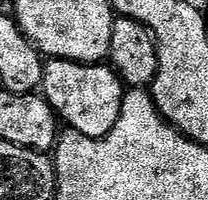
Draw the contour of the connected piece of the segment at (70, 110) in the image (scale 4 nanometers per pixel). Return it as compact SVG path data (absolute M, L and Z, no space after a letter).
M46 58L43 61L42 97L69 129L89 138L103 138L112 132L112 128L116 128L126 91L119 73L109 65L73 62L63 58Z

